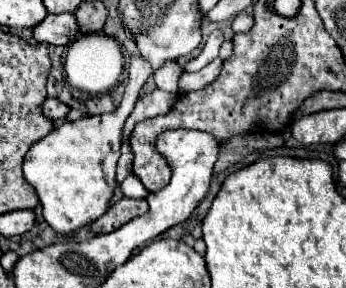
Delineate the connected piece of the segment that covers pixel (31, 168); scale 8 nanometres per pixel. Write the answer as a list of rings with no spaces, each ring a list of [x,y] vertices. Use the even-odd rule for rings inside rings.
[[[135,52],[129,62],[129,86],[121,106],[115,112],[67,120],[43,136],[43,140],[35,142],[27,152],[23,162],[23,176],[35,188],[43,206],[43,218],[55,232],[65,234],[69,230],[79,230],[107,212],[115,188],[121,130],[139,98],[139,90],[149,76],[153,76],[153,68],[149,68],[149,62],[139,52]]]

